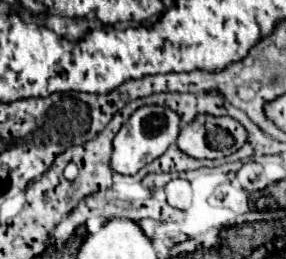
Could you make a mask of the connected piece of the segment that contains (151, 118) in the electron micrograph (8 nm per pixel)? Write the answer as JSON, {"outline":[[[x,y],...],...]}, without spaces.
{"outline":[[[154,104],[154,106],[138,108],[114,138],[112,168],[120,174],[136,174],[148,162],[162,156],[166,148],[176,142],[178,134],[180,134],[180,116],[174,110],[170,110],[168,106]]]}

